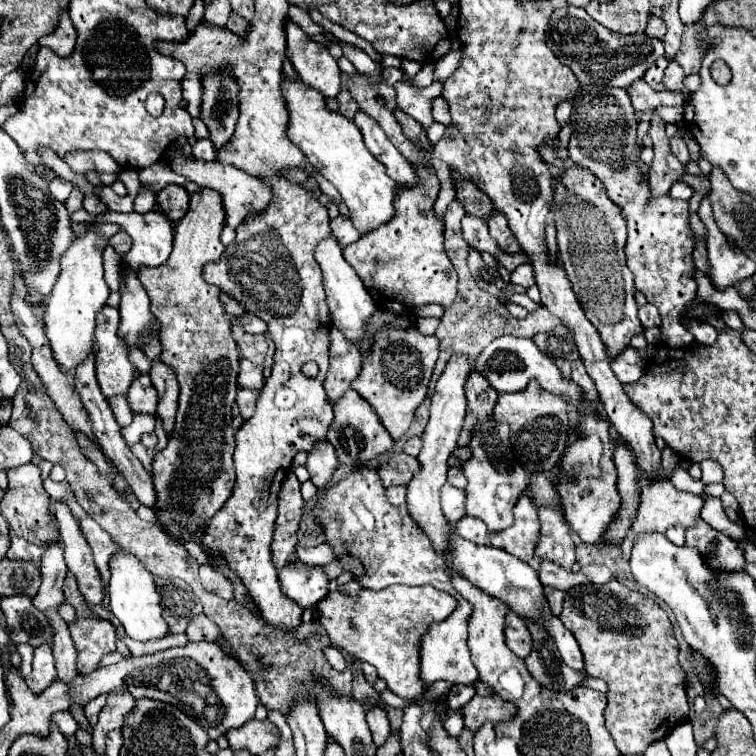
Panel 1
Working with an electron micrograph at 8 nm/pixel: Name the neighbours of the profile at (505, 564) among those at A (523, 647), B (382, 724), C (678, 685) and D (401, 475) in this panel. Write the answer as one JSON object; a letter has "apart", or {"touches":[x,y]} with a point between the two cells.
{"A":{"touches":[516,613]},"B":"apart","C":{"touches":[576,640]},"D":"apart"}

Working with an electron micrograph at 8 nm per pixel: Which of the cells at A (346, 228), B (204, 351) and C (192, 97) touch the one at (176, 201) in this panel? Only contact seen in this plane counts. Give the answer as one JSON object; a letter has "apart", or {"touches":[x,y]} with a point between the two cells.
{"A":"apart","B":{"touches":[187,210]},"C":"apart"}

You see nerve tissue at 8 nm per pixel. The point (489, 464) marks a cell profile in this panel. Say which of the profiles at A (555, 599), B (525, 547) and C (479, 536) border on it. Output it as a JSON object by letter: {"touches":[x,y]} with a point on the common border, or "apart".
{"A":"apart","B":{"touches":[513,517]},"C":{"touches":[480,520]}}

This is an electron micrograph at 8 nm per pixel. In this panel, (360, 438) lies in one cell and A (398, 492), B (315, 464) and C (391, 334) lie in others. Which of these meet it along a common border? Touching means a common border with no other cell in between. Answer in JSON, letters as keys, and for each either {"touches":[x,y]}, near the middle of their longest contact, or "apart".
{"A":"apart","B":{"touches":[334,449]},"C":{"touches":[375,411]}}

